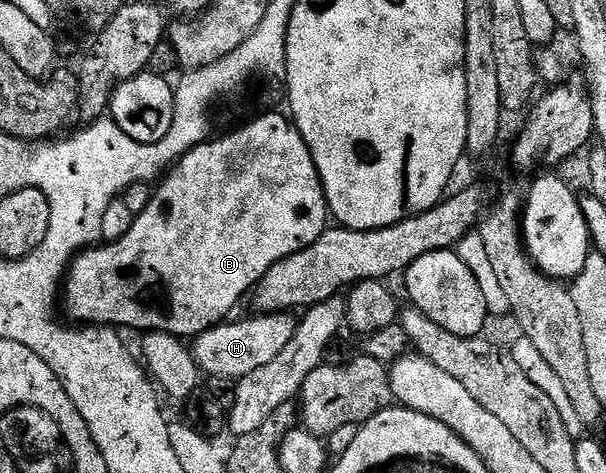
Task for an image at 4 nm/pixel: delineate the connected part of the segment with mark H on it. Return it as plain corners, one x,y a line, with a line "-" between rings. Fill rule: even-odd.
286,311
255,314
252,320
239,320
236,324
224,322
194,337
193,353
195,361
199,363
200,373
238,382
253,374
253,370
273,362
273,358
277,358
277,354
281,354
281,350
285,350
285,346
295,337
297,320
291,316
294,315

